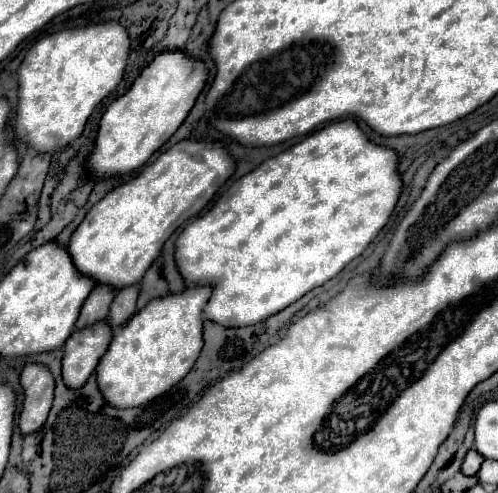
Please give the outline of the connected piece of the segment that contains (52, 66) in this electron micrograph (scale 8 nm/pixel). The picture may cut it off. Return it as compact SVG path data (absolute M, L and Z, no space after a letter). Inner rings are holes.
M118 21L104 23L88 23L86 27L62 29L52 35L38 39L32 49L26 53L22 65L18 67L18 113L16 113L16 135L38 151L50 151L54 147L66 147L72 139L76 139L94 107L108 97L124 77L126 61L130 55L130 37L128 31Z

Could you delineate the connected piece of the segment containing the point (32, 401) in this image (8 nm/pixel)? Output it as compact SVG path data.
M28 363L22 369L20 375L20 387L22 387L22 411L18 419L18 427L22 437L36 433L52 407L52 393L54 393L54 381L48 369L36 363Z

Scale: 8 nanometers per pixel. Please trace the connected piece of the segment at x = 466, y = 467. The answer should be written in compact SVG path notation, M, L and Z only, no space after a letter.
M470 449L468 451L468 455L466 455L466 459L464 459L464 465L462 465L462 473L464 475L476 475L478 471L480 471L480 465L482 465L482 457L480 457L480 453L476 453L476 449Z

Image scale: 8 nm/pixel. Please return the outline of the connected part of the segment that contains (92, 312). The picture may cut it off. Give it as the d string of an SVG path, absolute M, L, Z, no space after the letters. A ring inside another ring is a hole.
M98 285L92 289L92 293L88 295L88 299L84 301L82 309L80 309L80 317L74 325L74 331L78 331L80 327L88 327L88 325L94 325L96 321L104 319L108 315L108 309L110 309L110 303L114 299L114 291L104 287L104 285Z

